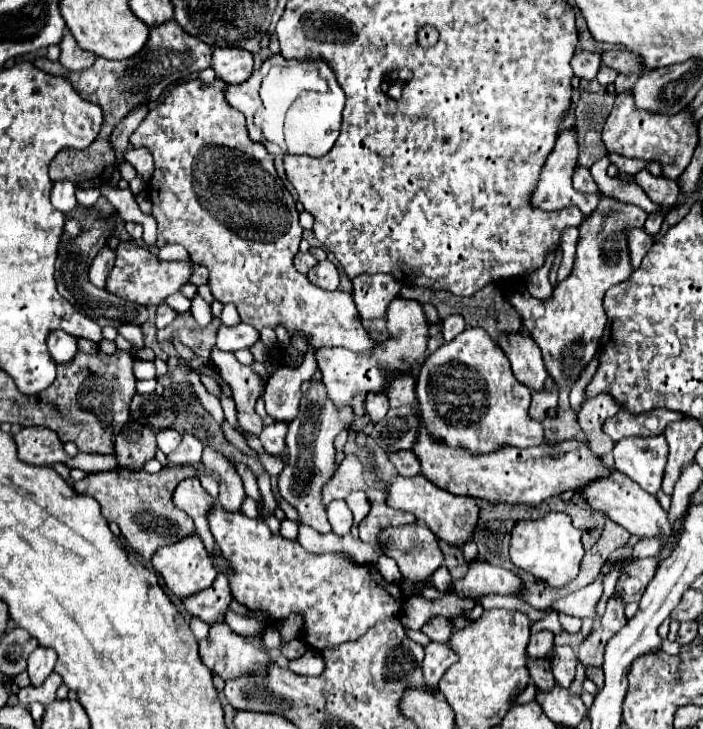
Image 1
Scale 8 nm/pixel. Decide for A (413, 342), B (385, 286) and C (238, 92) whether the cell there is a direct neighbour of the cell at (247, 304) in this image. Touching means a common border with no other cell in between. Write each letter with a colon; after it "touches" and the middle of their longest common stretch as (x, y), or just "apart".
A: touches (346, 349)
B: touches (356, 308)
C: touches (229, 104)

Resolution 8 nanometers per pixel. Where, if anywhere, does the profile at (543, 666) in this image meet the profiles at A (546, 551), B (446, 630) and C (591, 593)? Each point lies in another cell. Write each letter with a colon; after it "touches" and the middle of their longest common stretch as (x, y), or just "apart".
A: apart
B: apart
C: apart

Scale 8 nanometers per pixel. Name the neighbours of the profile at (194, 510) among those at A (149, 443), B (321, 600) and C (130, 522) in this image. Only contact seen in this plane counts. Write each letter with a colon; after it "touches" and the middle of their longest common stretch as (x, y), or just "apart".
A: apart
B: touches (210, 529)
C: touches (179, 507)

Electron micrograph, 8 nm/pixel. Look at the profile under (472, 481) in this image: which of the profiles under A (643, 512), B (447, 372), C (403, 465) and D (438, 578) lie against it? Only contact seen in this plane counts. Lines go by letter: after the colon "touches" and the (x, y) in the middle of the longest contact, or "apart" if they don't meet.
A: touches (596, 479)
B: touches (468, 451)
C: touches (418, 461)
D: apart

